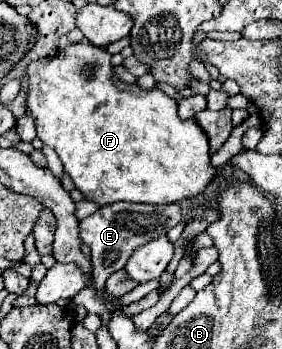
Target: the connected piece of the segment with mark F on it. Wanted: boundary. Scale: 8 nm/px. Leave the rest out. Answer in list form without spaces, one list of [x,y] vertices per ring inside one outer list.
[[[81,42],[79,50],[71,50],[69,46],[63,54],[31,62],[27,74],[27,106],[35,116],[37,136],[57,152],[65,172],[85,200],[97,202],[99,206],[119,200],[155,206],[175,204],[203,194],[217,176],[217,170],[211,166],[209,140],[203,128],[193,118],[181,120],[177,116],[177,102],[161,90],[143,90],[137,84],[120,81],[113,72],[111,54],[105,48]]]

